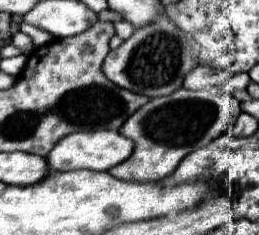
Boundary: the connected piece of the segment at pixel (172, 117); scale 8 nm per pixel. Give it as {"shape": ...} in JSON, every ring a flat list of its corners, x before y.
{"shape":[[179,89,167,97,155,97,139,107,119,129,125,137,133,139,135,149,129,159,109,169,117,179,125,181,161,181,169,177,181,159,191,151,207,145,215,137,205,137,211,127,211,93]]}

